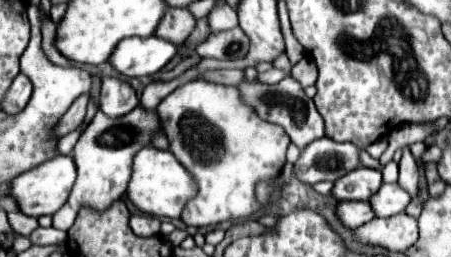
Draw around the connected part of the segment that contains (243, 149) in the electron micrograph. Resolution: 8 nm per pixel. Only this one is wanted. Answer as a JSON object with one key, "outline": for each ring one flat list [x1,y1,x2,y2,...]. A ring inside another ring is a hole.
{"outline":[[195,79,189,81,181,87,177,87,171,95,167,95,159,105,157,105,157,115,163,127,165,137,169,139,169,151,177,157,177,161,195,177,197,183,197,193,185,203,185,209,181,213,181,221,189,227,211,227,219,225,231,219,247,219,261,209,265,209,271,203,277,203,281,199,281,187,275,185,271,191,271,197,267,203,259,203,255,195,255,187,259,183,275,183,279,177,279,171,285,163,285,151,287,143,287,133,281,127,275,127,273,123,263,121,253,107,249,107,237,87,229,85,219,85,211,83,205,79]]}

